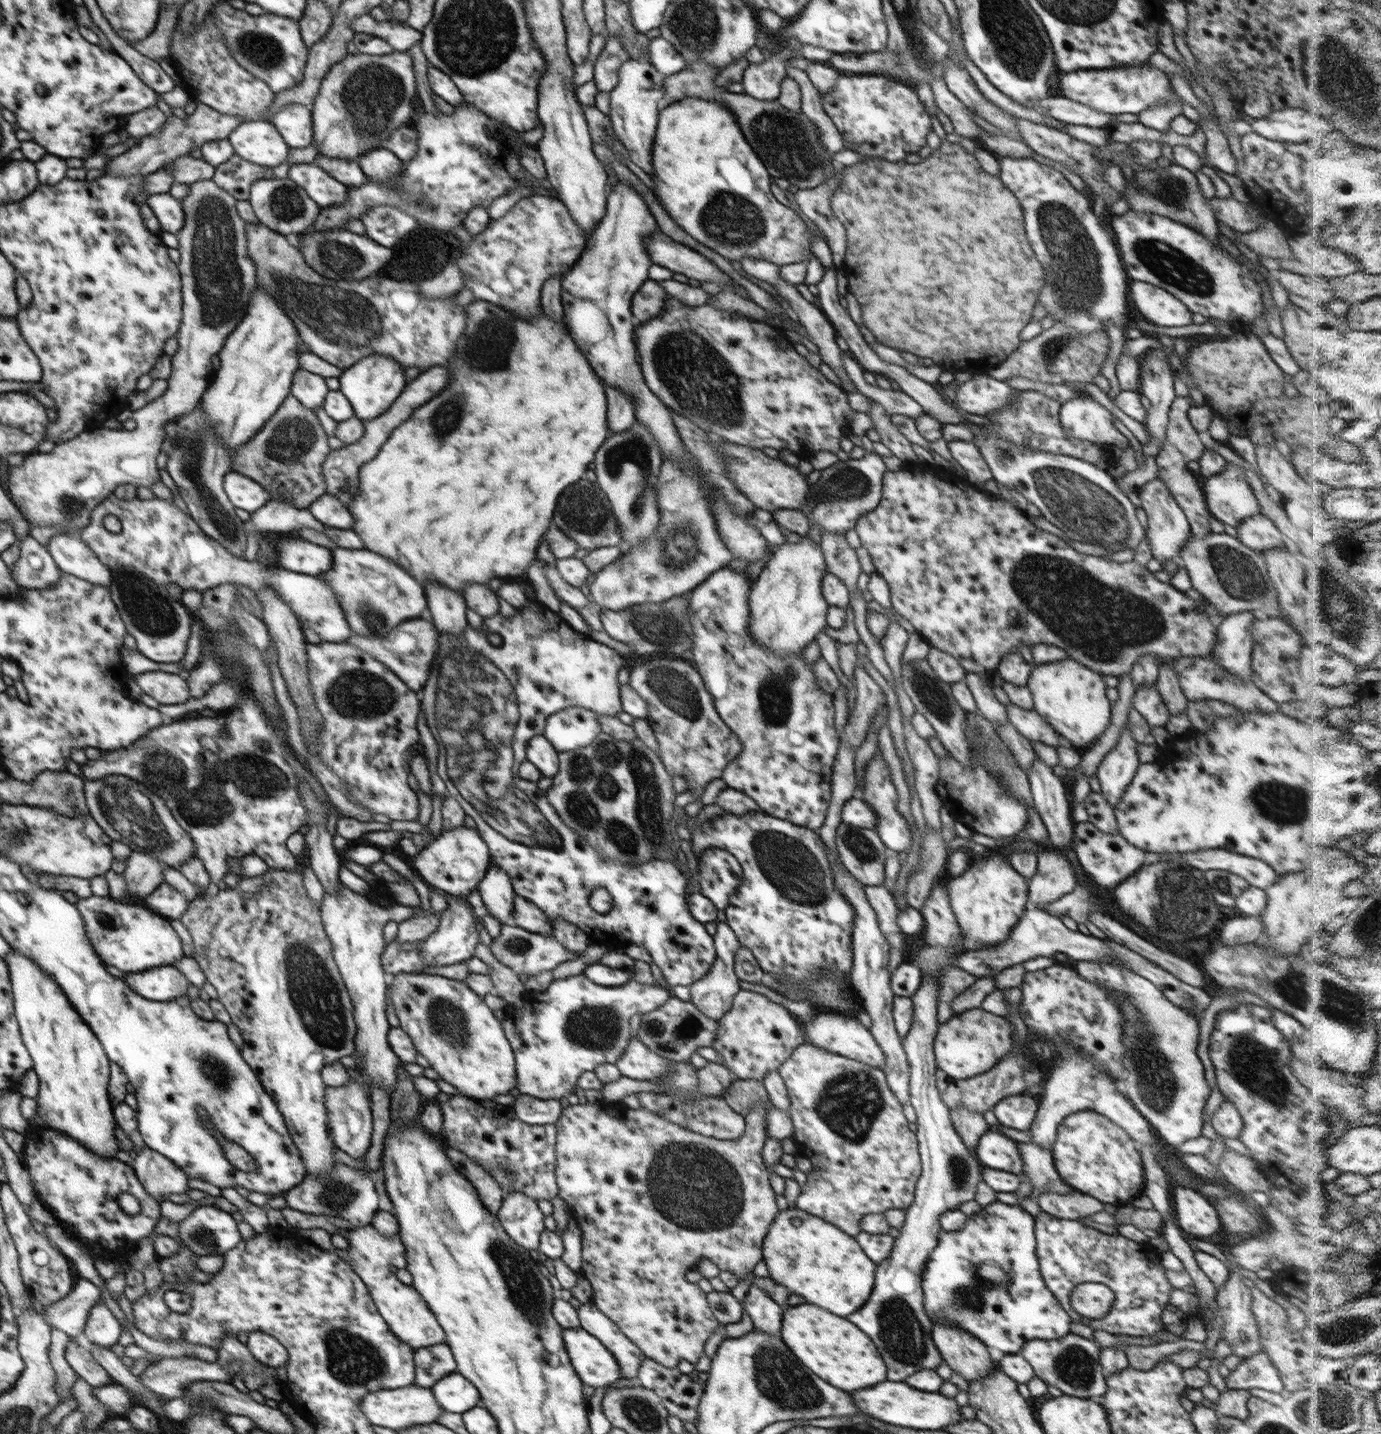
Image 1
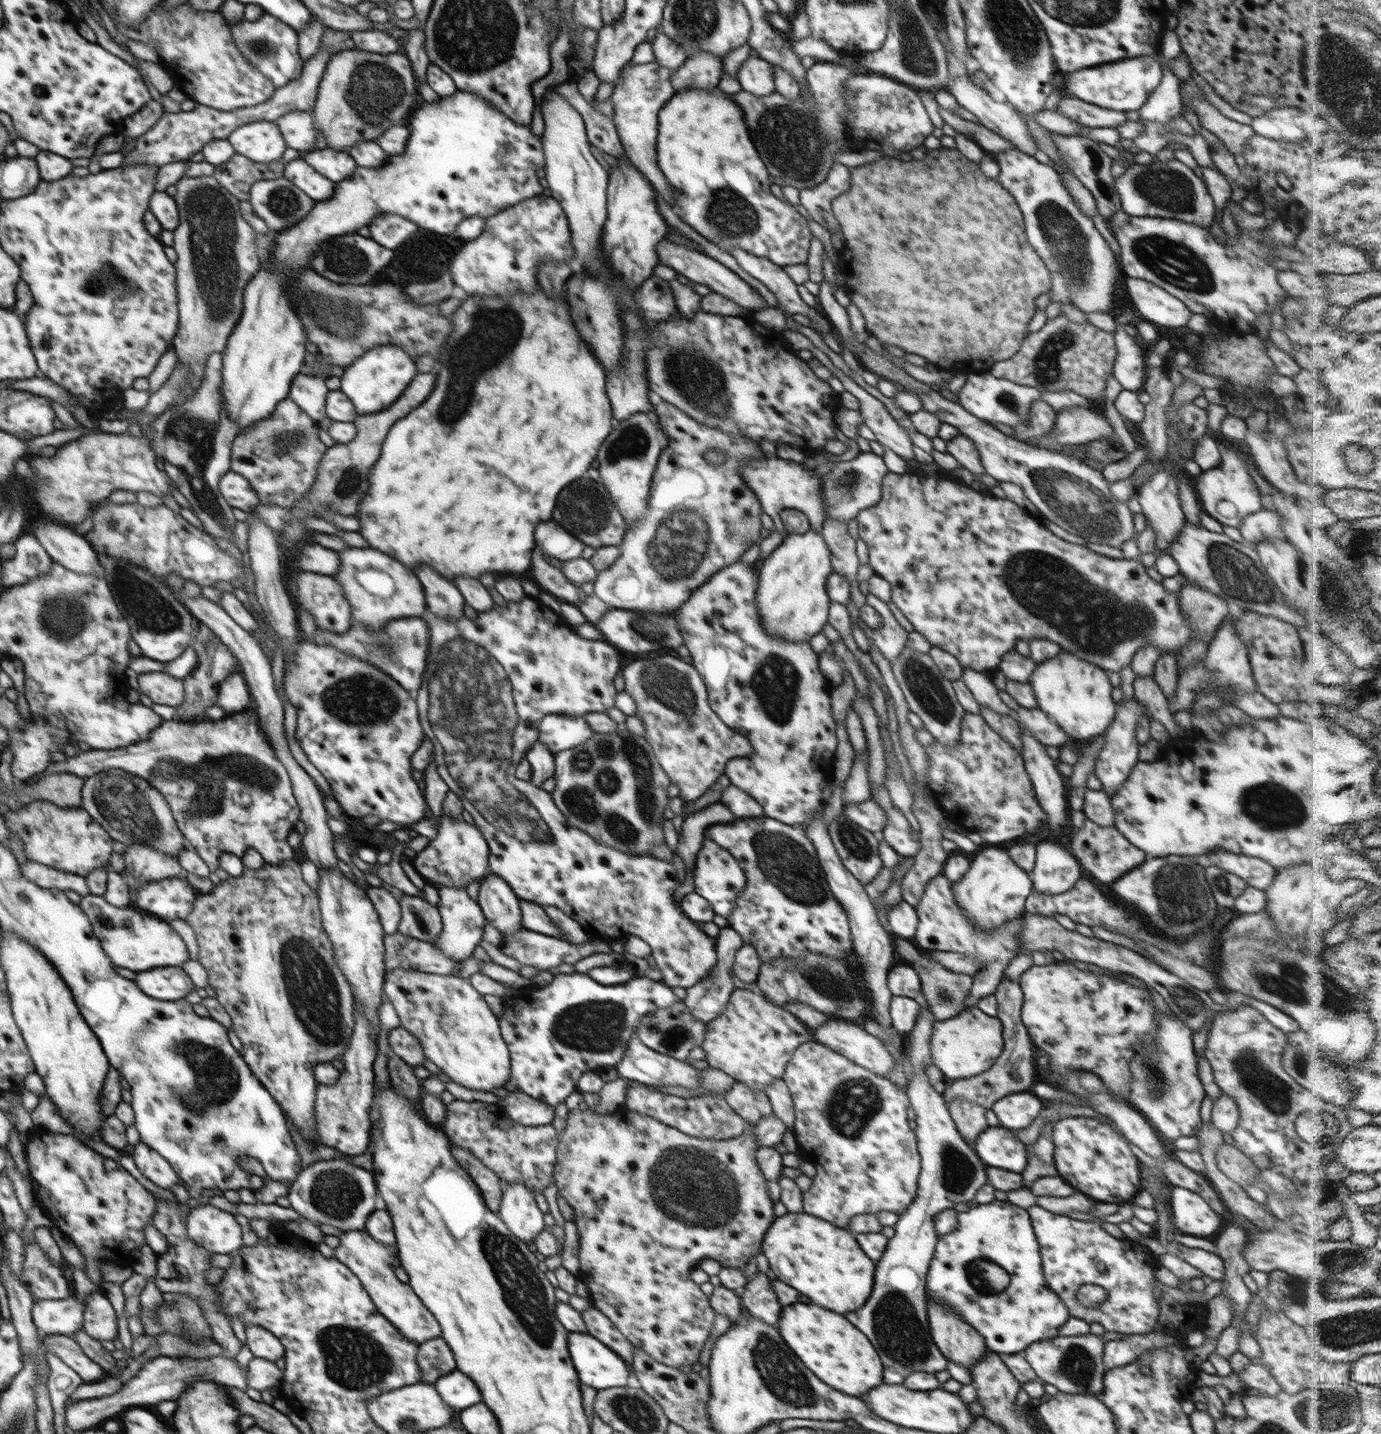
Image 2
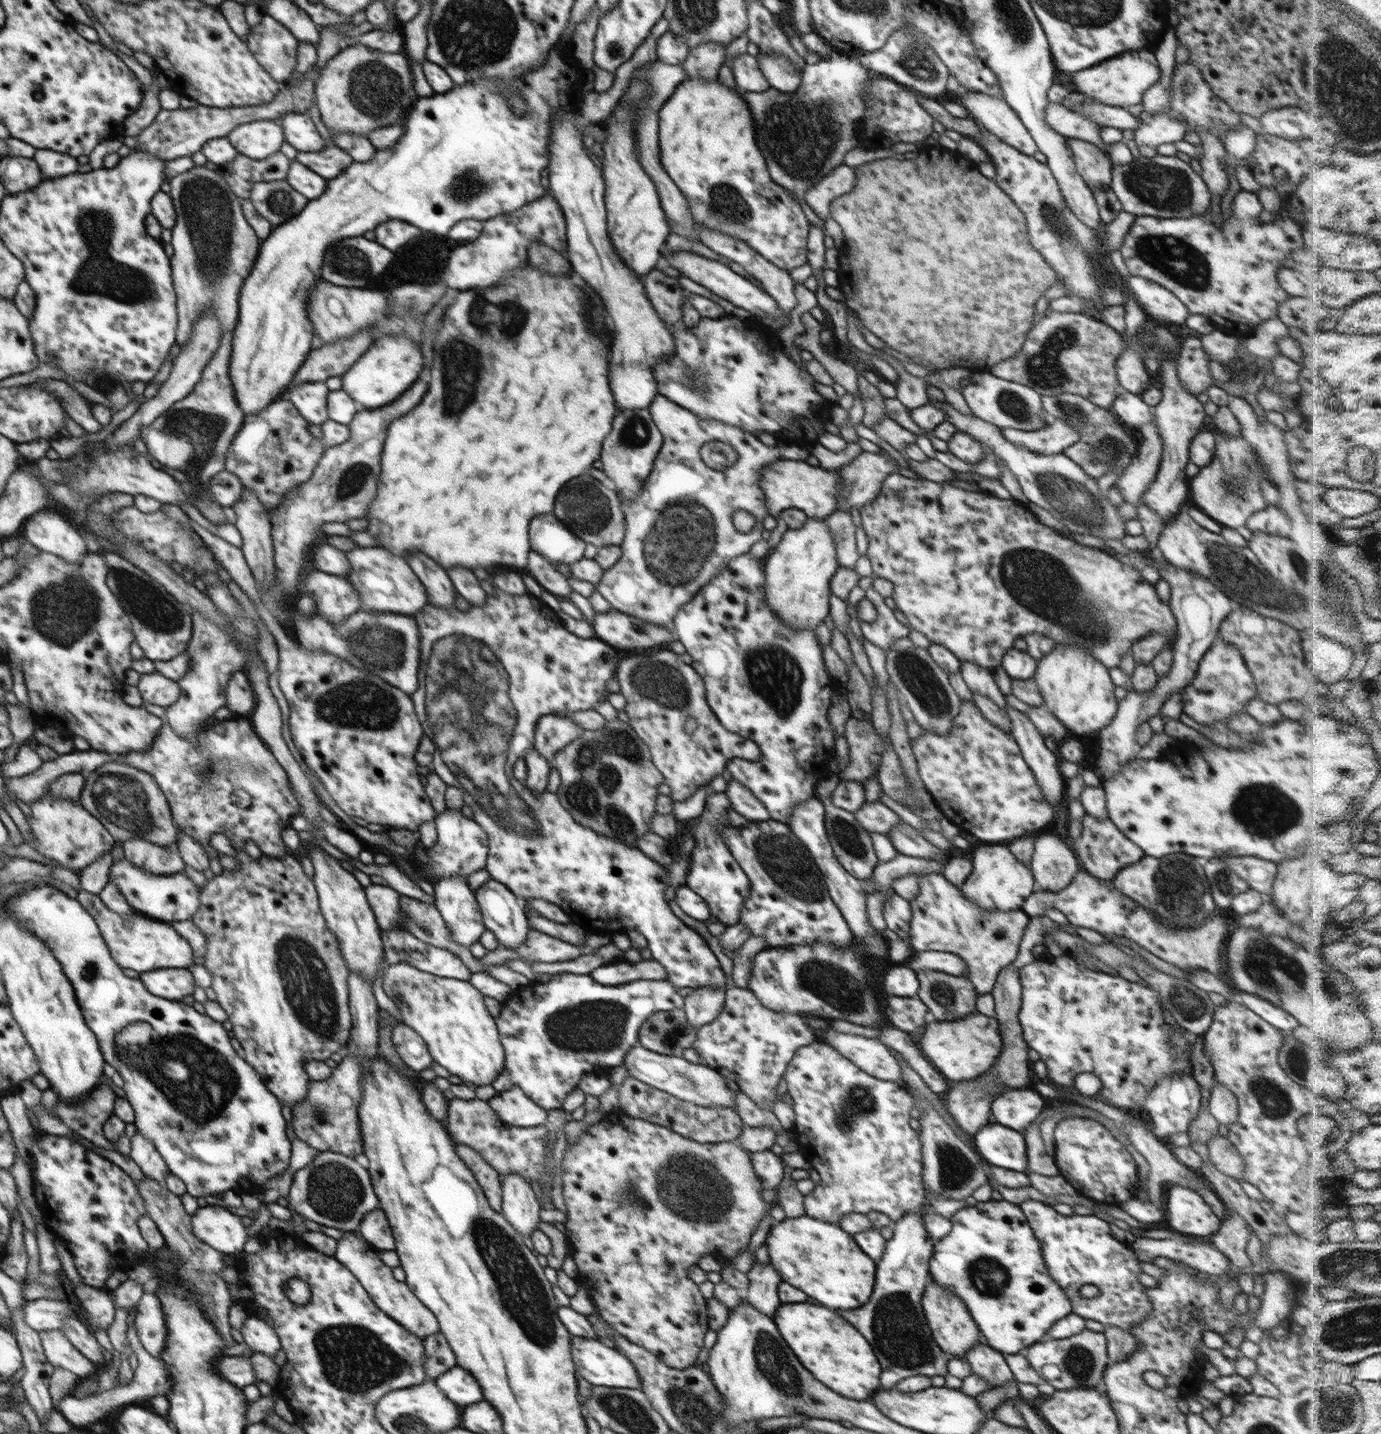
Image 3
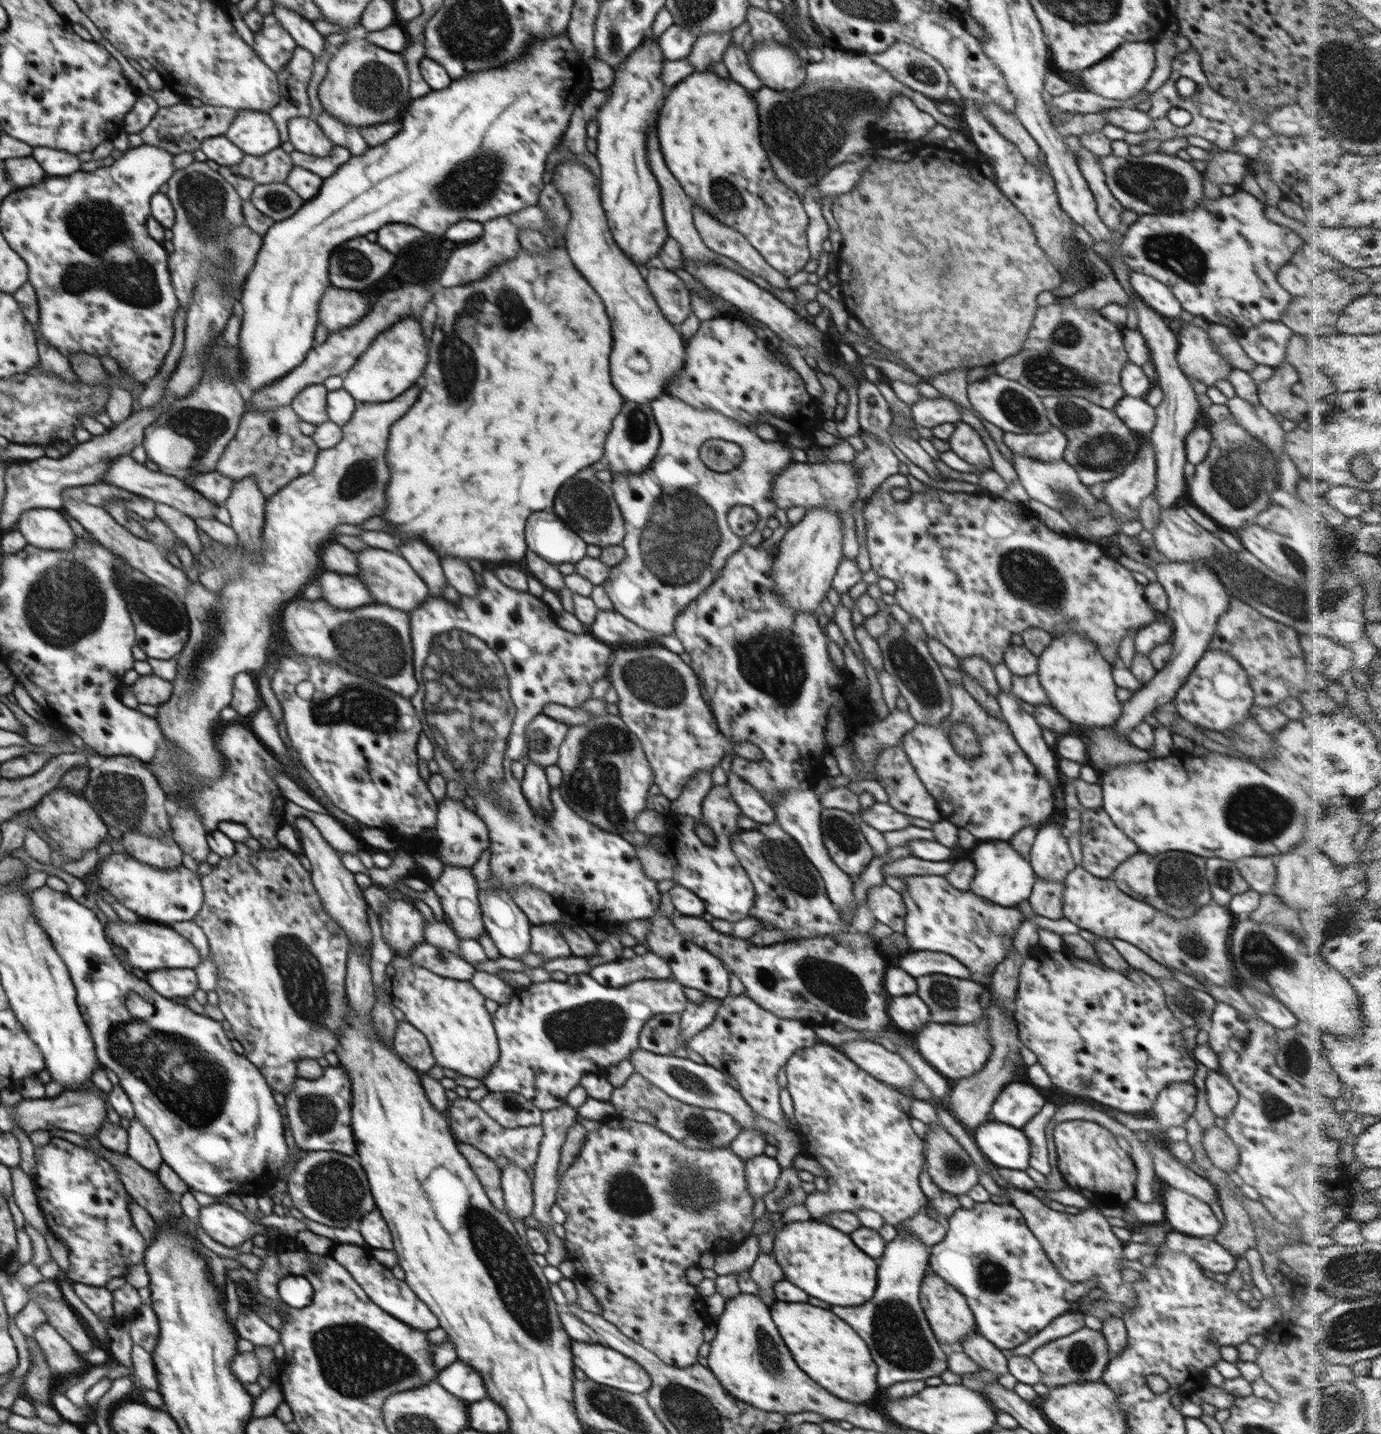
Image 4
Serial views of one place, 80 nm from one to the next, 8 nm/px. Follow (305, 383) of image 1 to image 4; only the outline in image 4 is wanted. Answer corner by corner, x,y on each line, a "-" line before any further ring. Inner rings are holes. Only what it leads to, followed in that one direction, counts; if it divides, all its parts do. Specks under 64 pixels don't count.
311,384
292,399
292,410
304,422
320,425
329,421
327,414
327,388
323,384

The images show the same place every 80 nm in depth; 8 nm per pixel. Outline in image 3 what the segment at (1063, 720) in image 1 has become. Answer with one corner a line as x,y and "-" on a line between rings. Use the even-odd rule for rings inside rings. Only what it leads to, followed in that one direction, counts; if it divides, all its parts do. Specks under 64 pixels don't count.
1057,644
1052,652
1037,661
1033,680
1043,698
1042,706
1051,712
1071,733
1076,736
1099,732
1114,718
1119,704
1114,695
1116,686
1110,679
1109,668
1098,662
1087,650
1075,644

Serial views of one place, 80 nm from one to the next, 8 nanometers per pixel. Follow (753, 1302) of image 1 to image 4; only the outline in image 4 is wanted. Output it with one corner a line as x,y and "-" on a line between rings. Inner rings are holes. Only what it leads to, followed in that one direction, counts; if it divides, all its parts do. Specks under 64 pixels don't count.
760,1251
759,1257
748,1270
748,1275
759,1286
757,1297
770,1309
778,1300
774,1297
774,1284
784,1278
782,1269
772,1252

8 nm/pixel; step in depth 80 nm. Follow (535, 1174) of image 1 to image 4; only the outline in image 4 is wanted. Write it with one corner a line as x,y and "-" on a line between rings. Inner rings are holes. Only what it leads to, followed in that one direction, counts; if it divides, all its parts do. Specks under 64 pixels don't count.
458,1097
453,1100
448,1114
449,1127
459,1143
475,1146
496,1162
501,1170
512,1164
533,1173
539,1155
539,1146
544,1136
541,1125
504,1128
485,1112
478,1101
468,1097

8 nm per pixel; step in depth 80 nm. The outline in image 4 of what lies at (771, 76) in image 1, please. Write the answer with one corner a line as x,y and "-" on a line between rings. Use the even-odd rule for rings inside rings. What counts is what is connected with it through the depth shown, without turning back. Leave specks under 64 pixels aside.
729,45
722,56
722,62
729,70
729,75
748,91
758,91
763,87
761,78
754,72
748,62
748,53
738,45

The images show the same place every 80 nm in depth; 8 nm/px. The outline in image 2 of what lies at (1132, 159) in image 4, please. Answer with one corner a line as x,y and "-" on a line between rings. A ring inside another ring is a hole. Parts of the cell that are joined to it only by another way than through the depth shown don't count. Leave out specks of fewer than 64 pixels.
1179,160
1157,161
1150,165
1132,163
1122,176
1115,179
1115,187
1121,198
1121,206
1127,215
1132,217
1162,217
1176,219
1182,222
1199,223
1202,227
1210,227
1214,221
1215,206
1207,186
1191,168

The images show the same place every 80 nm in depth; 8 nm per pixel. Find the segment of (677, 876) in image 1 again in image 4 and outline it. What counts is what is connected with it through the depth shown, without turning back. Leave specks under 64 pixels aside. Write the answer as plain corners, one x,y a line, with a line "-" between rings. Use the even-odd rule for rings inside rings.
483,571
485,585
479,585
478,594
475,597
461,595
460,603
454,604
440,597
429,597
420,606
416,607
409,614
411,624
411,637
413,644
413,665
416,681
419,685
419,690
411,696
411,703
415,708
418,718
421,720
421,725
424,734
429,738
434,748
434,760
436,760
439,768
439,773
448,781
449,778
454,780
460,774
467,778
466,794
473,798
474,811
486,824
489,830
489,849
491,850
489,869
491,874
495,874
497,878
504,883
504,887
518,888
520,885
532,885
532,887
540,888
540,890
548,893
552,899
562,907
564,914
570,916
577,926
580,927
596,927
602,930
607,926
615,926
620,923
630,923
632,920
647,920
650,921
650,932
646,935
648,940
648,950
658,955
671,968
672,976
676,982
688,988
696,988
704,994
719,998
722,1000
730,993
728,969
724,969
722,962
712,956
710,952
694,946
692,941
683,937
682,933
674,928
671,918
666,918
662,914
658,914
658,907
661,902
661,894
658,892
658,883
652,882
652,879
646,874
645,868
642,866
640,857
638,856
635,846
626,841
623,837
617,834
604,832
602,829
590,824
584,818
580,818
572,807
564,802
563,795
559,793
558,788
552,788
549,794
553,810
550,816
537,817
530,803
527,801
523,790
521,789
521,781
514,778
511,771
511,766
514,761
526,760
529,751
526,736
526,726
543,713
544,707
547,704
561,704
568,708
580,706
585,700
592,696
592,685
598,680
602,680
608,676
609,665
612,661
614,647
607,643
594,638
592,634
576,634
571,631
562,629
557,623
557,614
541,599
531,593
520,592
513,588
508,588
506,584
502,584
501,580
492,571

